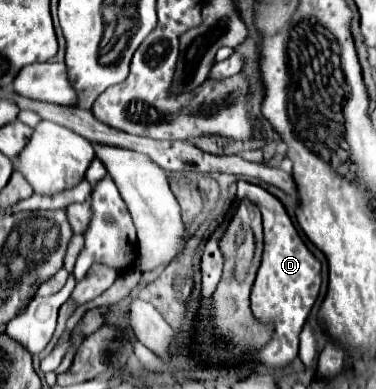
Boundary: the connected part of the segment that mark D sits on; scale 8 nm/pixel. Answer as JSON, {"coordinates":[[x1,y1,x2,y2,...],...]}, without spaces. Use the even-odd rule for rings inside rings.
{"coordinates":[[257,190,253,194,253,202,259,206,263,214,263,230,265,230,265,252,259,274,251,292,251,308,255,318,261,322,273,324,273,334,265,346,265,364,273,368,287,366,297,356,299,332,305,324,305,318,311,306,317,300,321,286,321,264,307,250,303,240,299,238,291,218,287,216,283,204,267,192]]}

